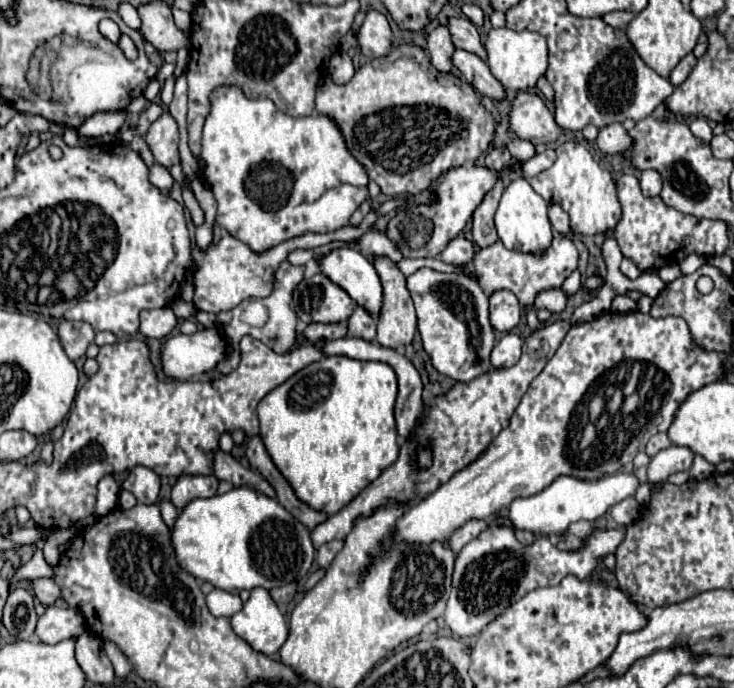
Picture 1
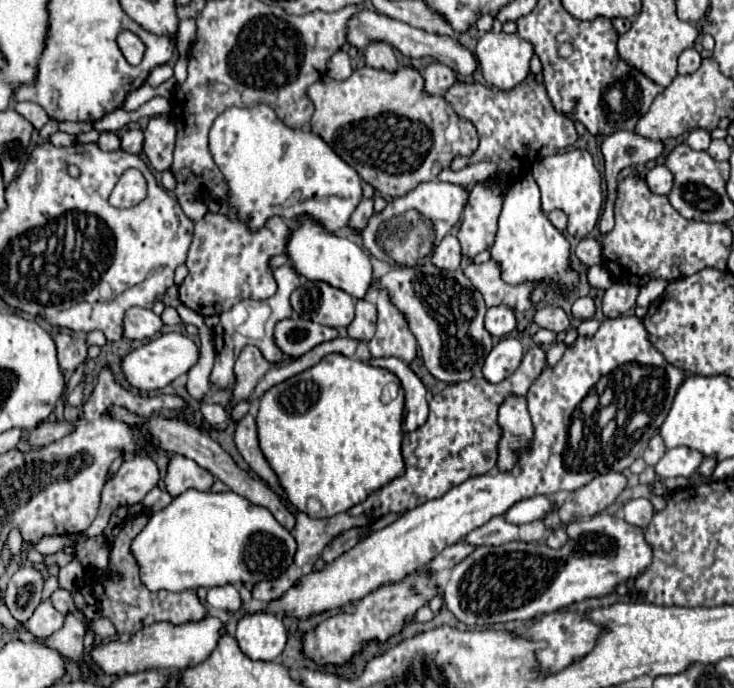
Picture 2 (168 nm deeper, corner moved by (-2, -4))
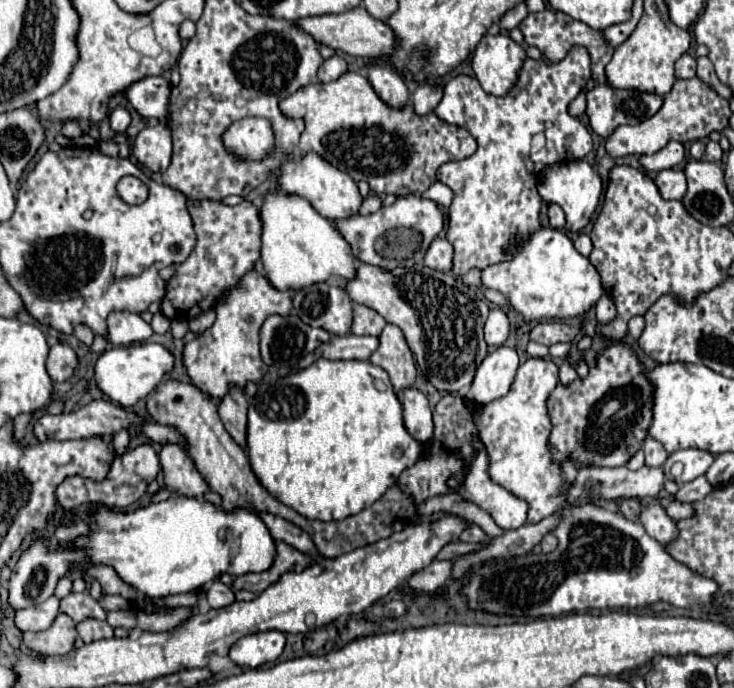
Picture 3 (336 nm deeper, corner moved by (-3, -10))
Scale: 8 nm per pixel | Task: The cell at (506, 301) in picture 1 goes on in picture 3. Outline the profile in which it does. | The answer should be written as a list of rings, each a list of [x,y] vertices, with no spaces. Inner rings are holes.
[[[493,308],[485,322],[485,342],[495,348],[509,338],[509,320],[501,308]]]

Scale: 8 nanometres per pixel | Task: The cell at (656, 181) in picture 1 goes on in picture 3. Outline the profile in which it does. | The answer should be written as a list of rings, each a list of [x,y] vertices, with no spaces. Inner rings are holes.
[[[677,168],[661,170],[655,178],[655,184],[665,200],[681,200],[687,190],[685,174],[683,174],[683,170],[677,170]]]

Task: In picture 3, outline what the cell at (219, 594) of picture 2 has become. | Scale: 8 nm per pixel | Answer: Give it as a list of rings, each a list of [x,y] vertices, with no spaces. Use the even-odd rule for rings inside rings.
[[[215,580],[207,590],[207,602],[211,608],[225,608],[235,602],[235,594],[227,584],[223,584],[221,580]]]

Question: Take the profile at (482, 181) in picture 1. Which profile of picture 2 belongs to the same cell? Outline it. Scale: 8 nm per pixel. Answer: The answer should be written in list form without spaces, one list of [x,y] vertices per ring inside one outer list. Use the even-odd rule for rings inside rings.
[[[438,180],[418,184],[418,186],[416,186],[412,192],[408,192],[406,196],[390,200],[390,210],[384,208],[380,214],[376,212],[376,214],[368,220],[368,224],[360,230],[360,240],[362,240],[364,248],[366,248],[374,258],[378,258],[378,244],[376,244],[378,224],[380,224],[380,222],[388,222],[390,218],[400,216],[400,214],[404,214],[404,212],[408,212],[408,210],[416,210],[416,212],[420,212],[426,220],[432,222],[432,226],[434,226],[434,234],[436,234],[436,242],[434,242],[434,244],[437,246],[442,238],[450,232],[450,228],[460,220],[460,216],[462,216],[462,208],[464,208],[466,200],[468,200],[468,192],[466,192],[462,186],[454,186],[454,184],[446,184],[446,182],[438,182]]]

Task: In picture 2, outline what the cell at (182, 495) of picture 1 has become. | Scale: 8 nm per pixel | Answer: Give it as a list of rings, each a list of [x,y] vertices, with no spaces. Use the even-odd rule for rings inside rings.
[[[172,454],[168,458],[168,472],[164,482],[170,496],[178,496],[190,488],[196,488],[202,492],[210,490],[214,476],[202,466],[198,466],[194,460],[188,460],[186,456],[180,456],[180,454]]]

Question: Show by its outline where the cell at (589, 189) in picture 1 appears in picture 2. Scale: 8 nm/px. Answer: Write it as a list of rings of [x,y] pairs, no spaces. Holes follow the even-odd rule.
[[[572,150],[540,158],[532,166],[532,176],[542,192],[542,212],[548,214],[554,208],[564,210],[568,216],[568,234],[574,238],[586,238],[586,234],[596,226],[604,204],[602,176],[596,170],[588,150]]]

